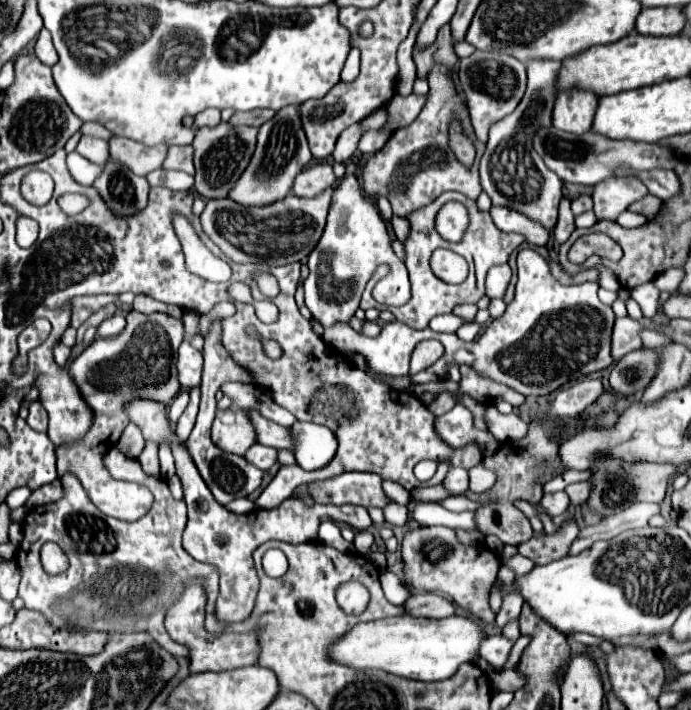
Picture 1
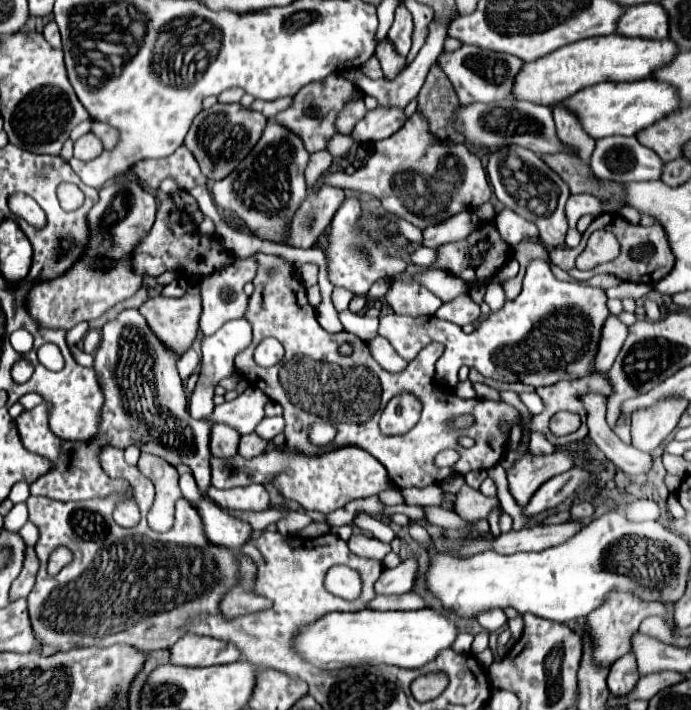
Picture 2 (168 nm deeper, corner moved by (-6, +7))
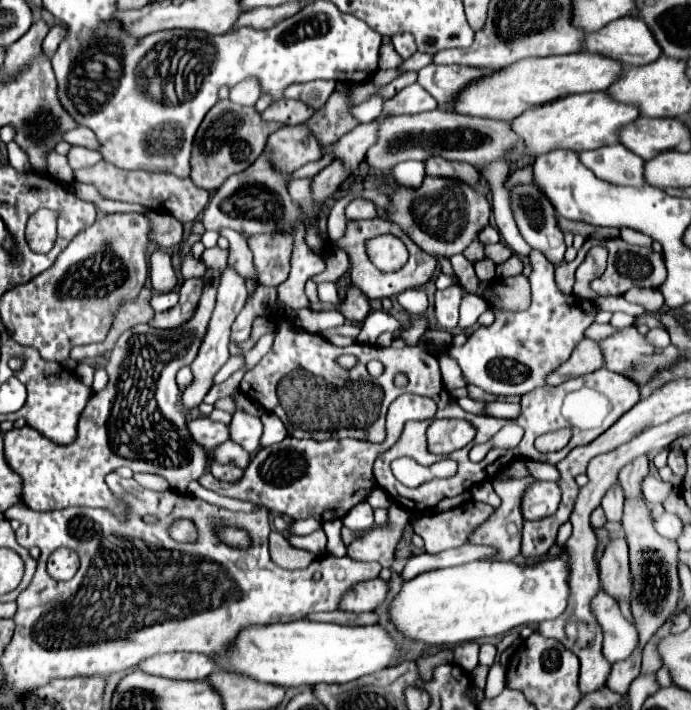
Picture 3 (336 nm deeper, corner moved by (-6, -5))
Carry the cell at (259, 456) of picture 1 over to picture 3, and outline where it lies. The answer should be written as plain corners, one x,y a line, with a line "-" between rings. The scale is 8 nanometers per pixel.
233,442
221,444
217,450
211,452
209,458
219,460
221,464
235,464
239,468
247,468
247,464
251,462
251,454
243,448
239,448
239,444
233,444

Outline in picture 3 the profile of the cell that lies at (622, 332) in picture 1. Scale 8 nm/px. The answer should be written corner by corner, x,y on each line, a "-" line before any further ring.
585,338
577,344
577,348
571,354
571,358
567,360
567,364
563,364
559,370
553,372
553,376
547,378
547,384
559,386
571,378
579,378
579,376
597,372
603,366
605,366
605,356
603,356
601,344
591,338

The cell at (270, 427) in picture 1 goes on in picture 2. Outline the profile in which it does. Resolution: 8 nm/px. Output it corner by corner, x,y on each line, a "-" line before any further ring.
247,388
241,396
237,396
231,402
223,402
221,406
215,406
205,420
209,424
227,424
235,428
239,434
253,432
255,426
265,418
263,406
267,404
267,396
259,388

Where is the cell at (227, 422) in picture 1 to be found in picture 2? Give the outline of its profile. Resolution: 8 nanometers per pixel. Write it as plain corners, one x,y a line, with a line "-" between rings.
215,424
211,428
211,454
217,458
231,458
237,454
241,434
225,424

